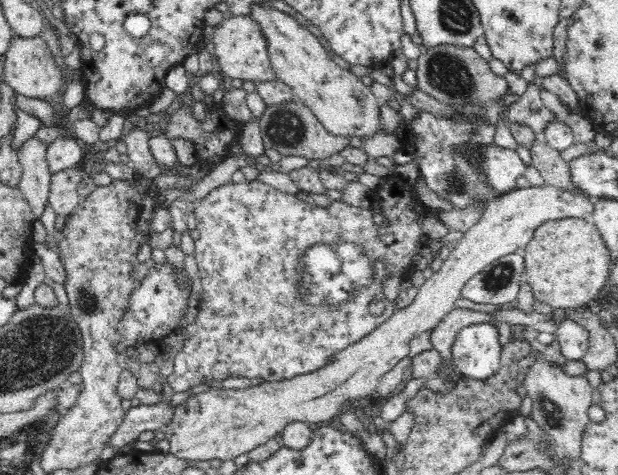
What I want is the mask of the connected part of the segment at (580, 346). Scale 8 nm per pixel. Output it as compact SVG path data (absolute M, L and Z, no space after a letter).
M561 318L556 322L556 336L561 346L563 356L567 360L582 360L589 345L589 330L571 318Z

